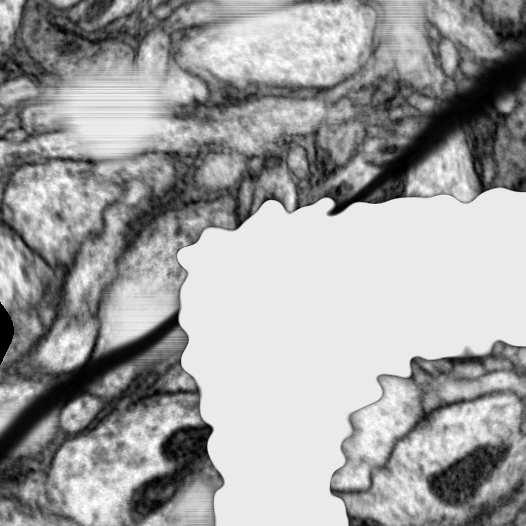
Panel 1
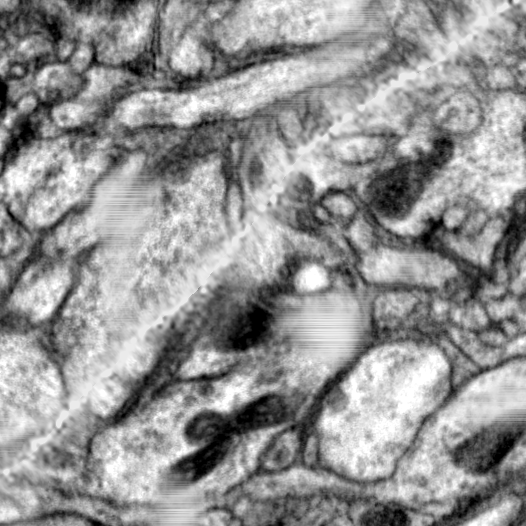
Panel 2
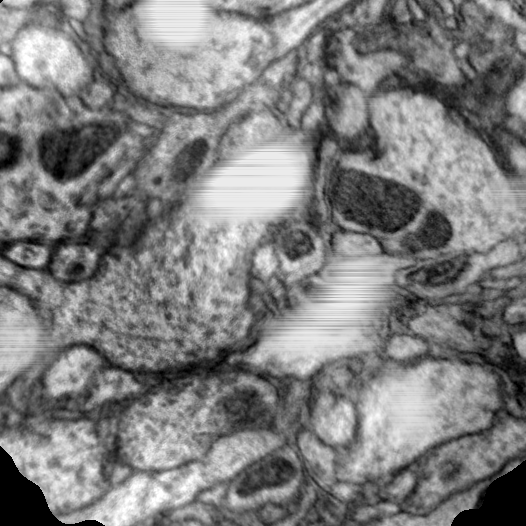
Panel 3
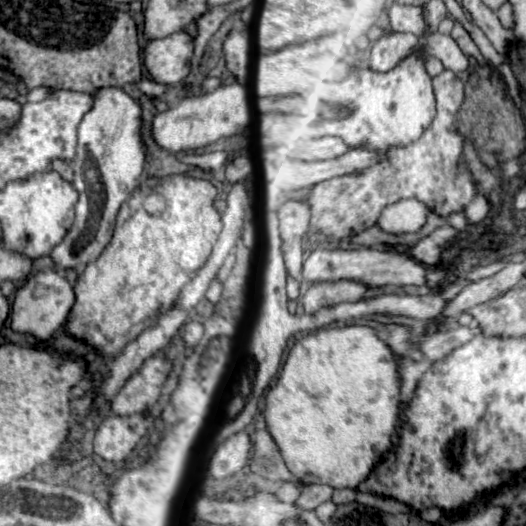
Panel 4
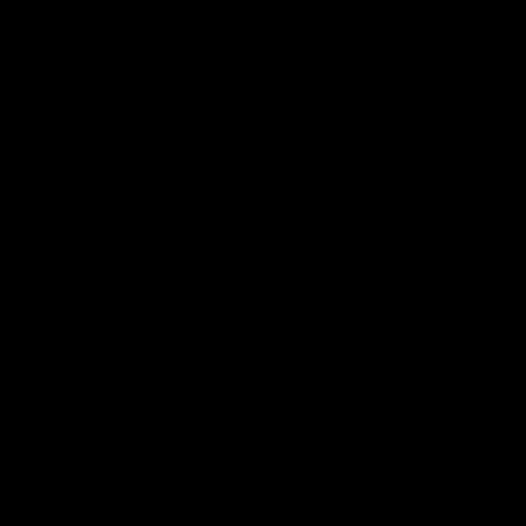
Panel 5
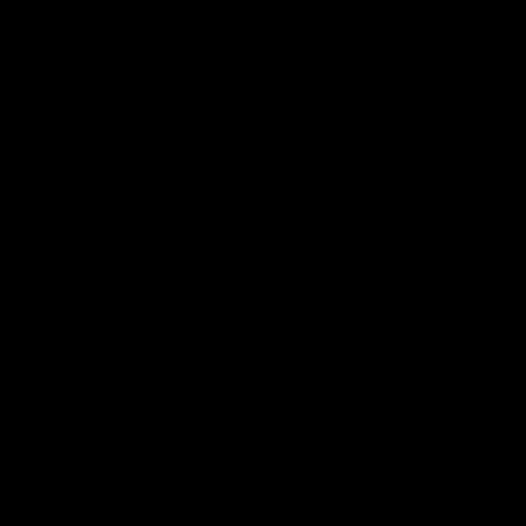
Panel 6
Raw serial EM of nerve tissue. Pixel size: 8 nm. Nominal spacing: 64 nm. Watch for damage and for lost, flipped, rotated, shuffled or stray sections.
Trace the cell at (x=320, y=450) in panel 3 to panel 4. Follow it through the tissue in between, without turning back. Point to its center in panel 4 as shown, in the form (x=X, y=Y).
(x=168, y=12)

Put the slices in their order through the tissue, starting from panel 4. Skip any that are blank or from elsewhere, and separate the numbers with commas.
4, 2, 1, 3

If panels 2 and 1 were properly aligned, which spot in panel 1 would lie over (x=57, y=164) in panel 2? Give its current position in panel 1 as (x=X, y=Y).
(x=57, y=188)

